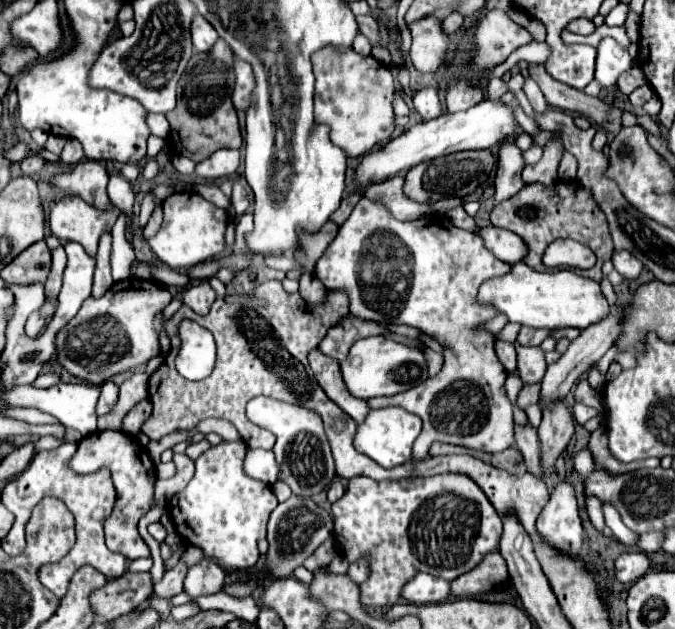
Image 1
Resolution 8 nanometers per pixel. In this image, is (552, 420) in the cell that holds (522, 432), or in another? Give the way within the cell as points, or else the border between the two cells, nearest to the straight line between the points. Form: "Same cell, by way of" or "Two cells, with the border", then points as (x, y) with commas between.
Two cells, with the border (538, 428), (539, 445), (541, 450), (540, 460), (541, 467), (544, 472)

